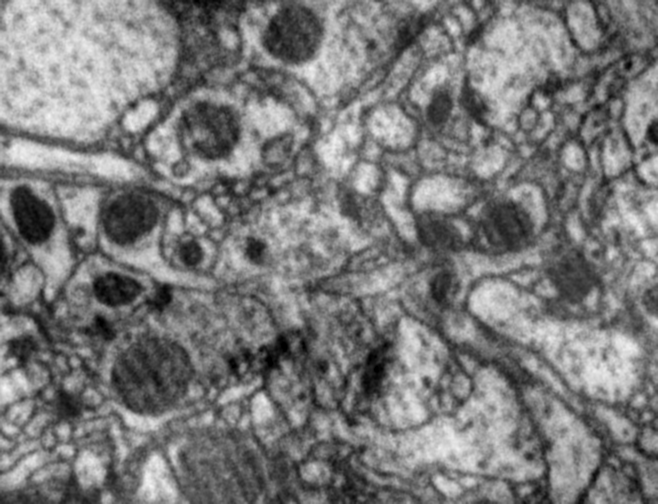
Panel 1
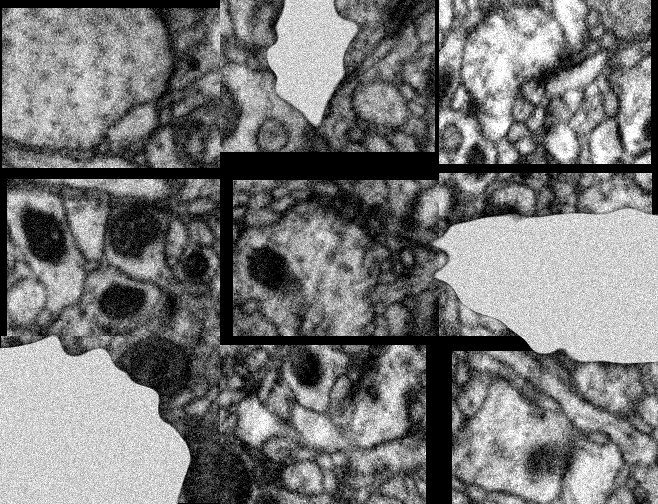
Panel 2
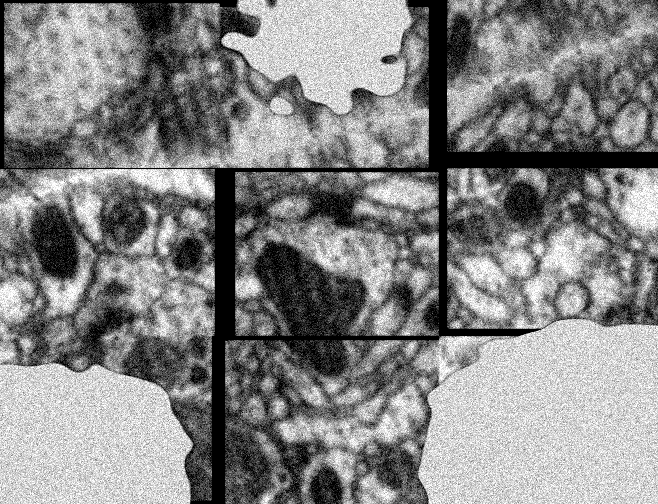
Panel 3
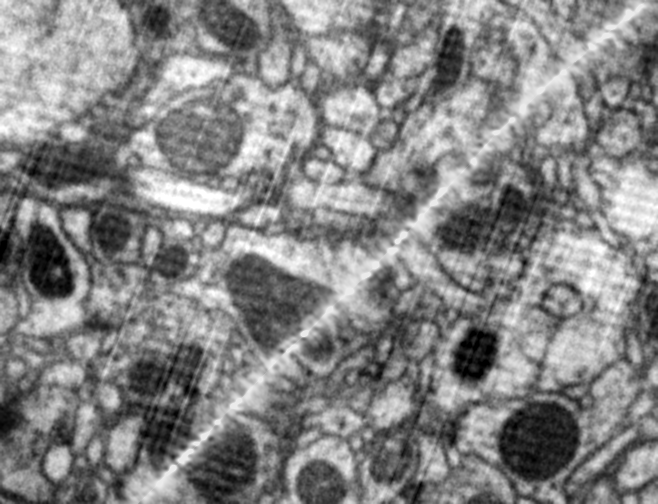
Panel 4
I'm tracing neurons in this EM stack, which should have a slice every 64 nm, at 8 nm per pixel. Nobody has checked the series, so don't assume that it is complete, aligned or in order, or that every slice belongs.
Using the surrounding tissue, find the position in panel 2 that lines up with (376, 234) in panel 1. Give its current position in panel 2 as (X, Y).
(389, 246)

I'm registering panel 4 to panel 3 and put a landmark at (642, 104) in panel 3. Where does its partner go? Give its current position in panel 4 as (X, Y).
(633, 115)

